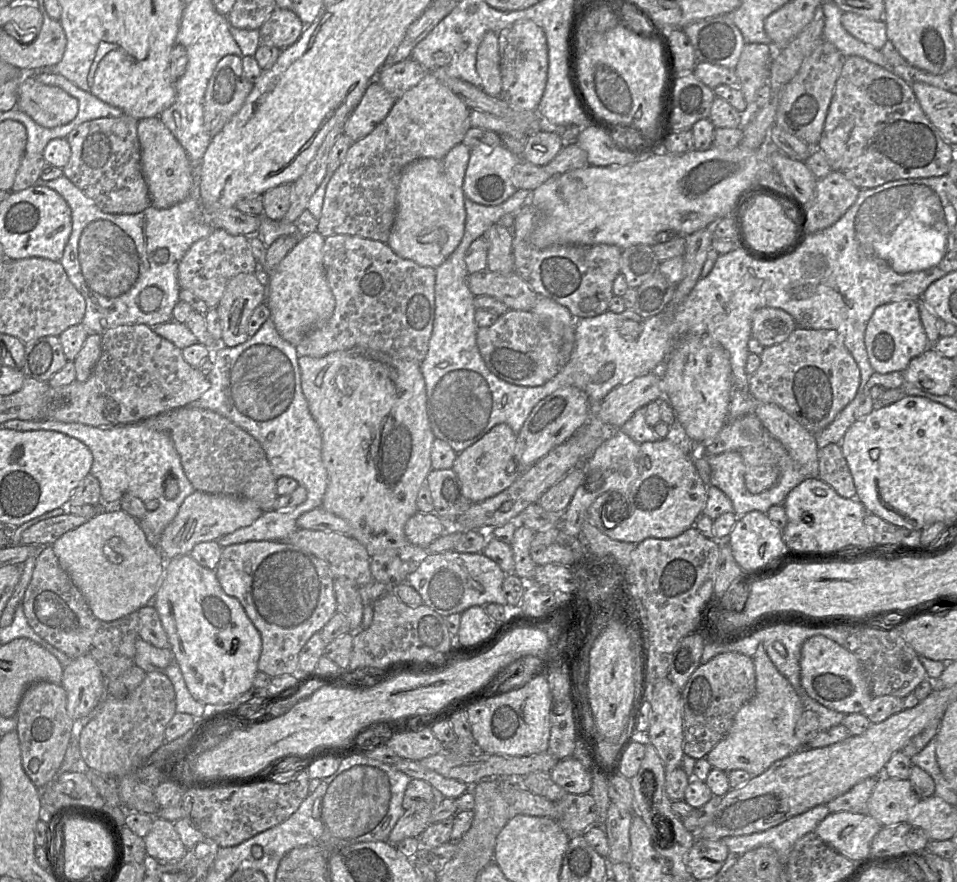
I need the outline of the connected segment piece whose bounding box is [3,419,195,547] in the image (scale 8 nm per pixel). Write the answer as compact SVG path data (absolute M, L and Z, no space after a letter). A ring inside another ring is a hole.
M12 419L3 427L16 431L52 430L74 437L84 443L93 455L90 474L100 484L101 502L106 506L117 506L124 494L138 497L144 503L156 499L159 507L155 511L147 511L138 520L147 542L157 547L164 529L173 521L186 497L195 490L187 479L178 452L170 436L145 425L144 422L128 423L114 427L93 427L76 422L60 422L56 420L21 420ZM166 481L176 481L178 493L175 498L164 496Z

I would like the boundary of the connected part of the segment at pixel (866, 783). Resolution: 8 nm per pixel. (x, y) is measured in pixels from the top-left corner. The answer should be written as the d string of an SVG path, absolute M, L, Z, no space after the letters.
M878 776L868 777L842 795L826 803L830 812L849 811L852 813L868 814L867 802L878 782Z

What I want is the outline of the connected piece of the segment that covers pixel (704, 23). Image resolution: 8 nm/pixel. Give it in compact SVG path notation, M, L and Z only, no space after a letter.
M728 15L708 17L690 23L683 30L694 48L697 62L707 62L735 69L745 42L740 30Z

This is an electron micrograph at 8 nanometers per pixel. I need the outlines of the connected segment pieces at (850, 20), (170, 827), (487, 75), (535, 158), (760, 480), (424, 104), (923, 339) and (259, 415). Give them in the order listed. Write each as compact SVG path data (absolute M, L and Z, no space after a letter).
M843 12L841 23L852 36L878 50L881 50L888 40L884 21L872 20L852 12Z
M156 816L149 833L143 839L148 858L154 860L181 860L187 853L174 823Z
M488 31L476 55L476 70L482 80L482 89L491 96L502 96L498 33Z
M539 131L524 140L523 159L537 166L545 166L563 149L563 139L556 132Z
M748 413L726 422L718 435L704 447L705 455L719 455L727 451L741 454L745 465L745 485L750 493L760 494L771 488L778 480L780 471L775 455L769 449L770 432L755 413Z
M428 71L424 78L416 86L406 91L402 97L396 100L395 105L393 106L387 117L380 124L378 124L370 134L351 145L350 149L347 152L345 160L334 172L327 185L322 208L322 215L319 218L317 231L324 238L331 235L348 234L387 243L396 218L396 198L404 168L411 162L414 162L421 158L444 158L454 146L463 142L467 131L471 127L472 125L470 123L470 108L453 91L451 91L447 86L441 83L433 73Z
M906 298L878 306L868 321L865 345L875 372L885 374L905 370L912 358L931 347L920 319L916 300Z
M268 318L256 334L246 342L234 347L220 344L217 348L209 349L212 350L214 358L213 368L206 376L210 388L187 406L212 410L248 432L263 448L274 476L294 479L307 493L305 501L295 508L288 511L265 512L251 525L224 535L217 542L224 548L252 541L286 541L298 529L296 521L300 515L321 507L327 487L327 471L322 460L321 432L302 392L296 346L284 340L276 330L272 318Z

